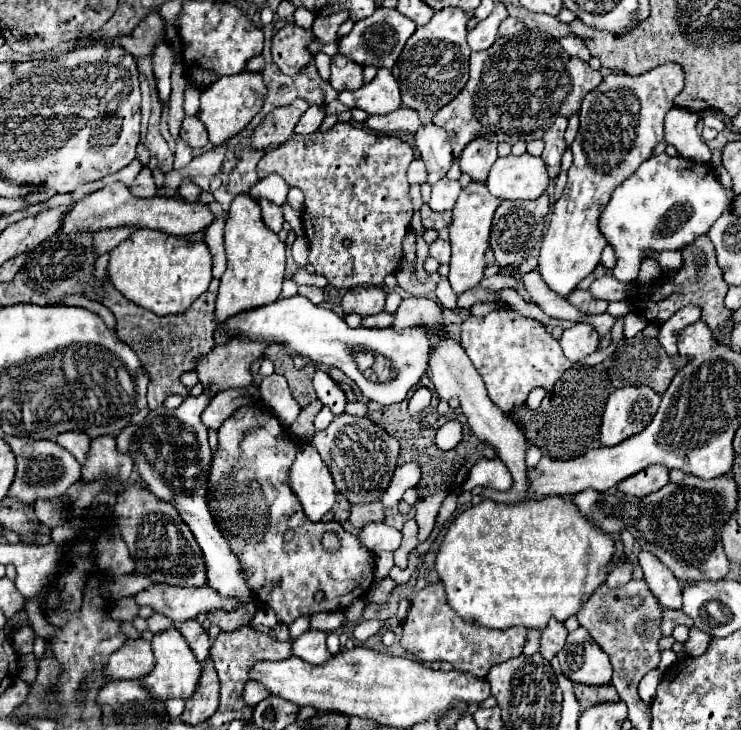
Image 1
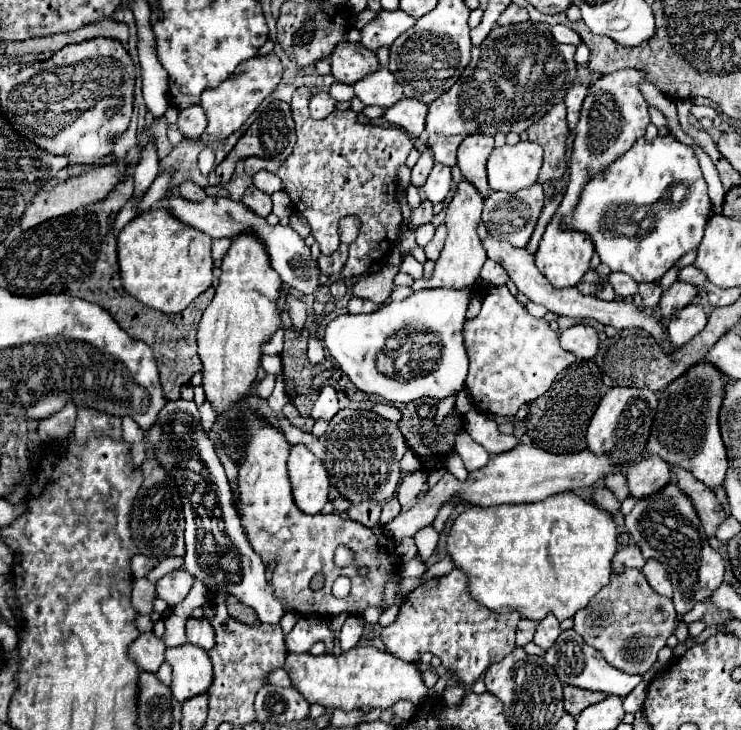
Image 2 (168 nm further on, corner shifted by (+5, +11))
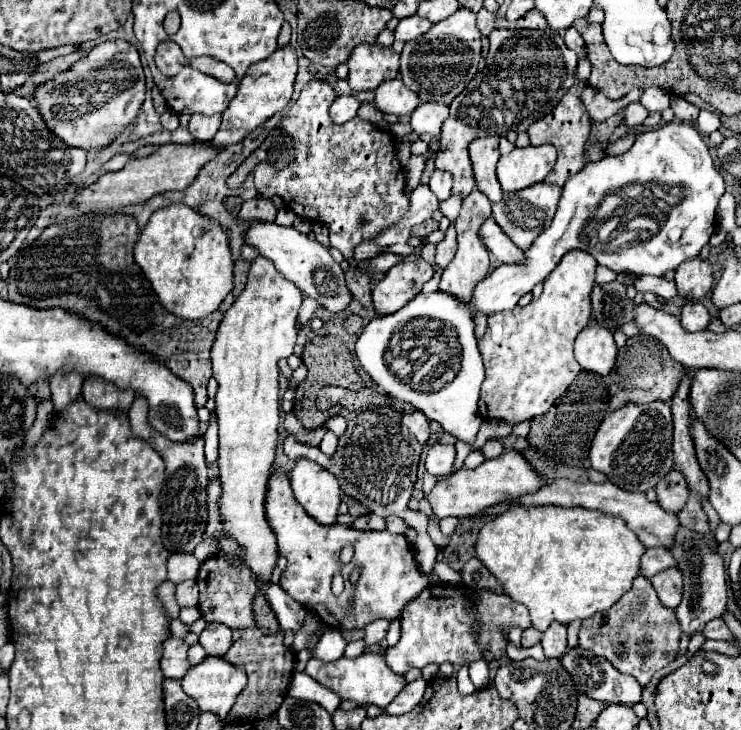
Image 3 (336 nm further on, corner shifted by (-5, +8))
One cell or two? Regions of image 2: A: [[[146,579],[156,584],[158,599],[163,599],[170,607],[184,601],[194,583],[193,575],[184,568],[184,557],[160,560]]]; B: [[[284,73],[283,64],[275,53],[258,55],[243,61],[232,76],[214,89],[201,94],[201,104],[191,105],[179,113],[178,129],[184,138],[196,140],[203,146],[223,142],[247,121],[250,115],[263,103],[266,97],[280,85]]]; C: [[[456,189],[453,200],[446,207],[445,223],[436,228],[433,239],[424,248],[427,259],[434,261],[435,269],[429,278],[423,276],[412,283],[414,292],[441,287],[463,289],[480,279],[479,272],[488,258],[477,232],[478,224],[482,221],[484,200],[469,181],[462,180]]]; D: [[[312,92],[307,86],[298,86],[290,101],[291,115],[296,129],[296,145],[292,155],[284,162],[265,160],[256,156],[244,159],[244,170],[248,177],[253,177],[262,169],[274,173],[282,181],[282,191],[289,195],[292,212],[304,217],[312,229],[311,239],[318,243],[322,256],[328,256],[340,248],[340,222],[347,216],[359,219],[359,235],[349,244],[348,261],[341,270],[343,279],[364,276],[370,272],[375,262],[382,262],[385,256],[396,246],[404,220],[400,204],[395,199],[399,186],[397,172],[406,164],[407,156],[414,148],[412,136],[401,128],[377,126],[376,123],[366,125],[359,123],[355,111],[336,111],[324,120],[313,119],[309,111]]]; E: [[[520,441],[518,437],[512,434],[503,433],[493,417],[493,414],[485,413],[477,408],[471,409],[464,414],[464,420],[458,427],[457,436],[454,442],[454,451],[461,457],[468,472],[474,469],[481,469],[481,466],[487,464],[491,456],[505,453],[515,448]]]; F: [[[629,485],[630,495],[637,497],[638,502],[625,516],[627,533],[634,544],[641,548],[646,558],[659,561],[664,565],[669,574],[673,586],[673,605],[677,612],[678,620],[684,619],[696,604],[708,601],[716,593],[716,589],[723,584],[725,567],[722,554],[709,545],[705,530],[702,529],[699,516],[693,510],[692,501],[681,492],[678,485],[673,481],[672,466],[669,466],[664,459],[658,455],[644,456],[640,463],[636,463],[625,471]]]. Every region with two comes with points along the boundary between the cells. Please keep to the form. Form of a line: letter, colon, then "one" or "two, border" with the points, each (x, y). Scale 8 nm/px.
A: two, border (183, 568), (177, 568), (163, 574), (156, 583)
B: two, border (200, 104), (206, 115), (207, 124), (198, 140)
C: two, border (444, 223), (447, 229), (446, 237), (439, 256), (434, 262)
D: one
E: two, border (461, 424), (469, 435), (491, 455)
F: two, border (672, 481), (659, 491), (638, 499)

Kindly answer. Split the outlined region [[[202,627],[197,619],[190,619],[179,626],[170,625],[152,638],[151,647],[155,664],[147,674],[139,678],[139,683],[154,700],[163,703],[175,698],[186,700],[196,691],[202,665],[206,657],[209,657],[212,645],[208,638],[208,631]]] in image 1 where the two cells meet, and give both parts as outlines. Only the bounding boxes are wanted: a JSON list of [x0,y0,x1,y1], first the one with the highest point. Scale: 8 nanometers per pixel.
[[179,619,212,663],[139,625,203,703]]

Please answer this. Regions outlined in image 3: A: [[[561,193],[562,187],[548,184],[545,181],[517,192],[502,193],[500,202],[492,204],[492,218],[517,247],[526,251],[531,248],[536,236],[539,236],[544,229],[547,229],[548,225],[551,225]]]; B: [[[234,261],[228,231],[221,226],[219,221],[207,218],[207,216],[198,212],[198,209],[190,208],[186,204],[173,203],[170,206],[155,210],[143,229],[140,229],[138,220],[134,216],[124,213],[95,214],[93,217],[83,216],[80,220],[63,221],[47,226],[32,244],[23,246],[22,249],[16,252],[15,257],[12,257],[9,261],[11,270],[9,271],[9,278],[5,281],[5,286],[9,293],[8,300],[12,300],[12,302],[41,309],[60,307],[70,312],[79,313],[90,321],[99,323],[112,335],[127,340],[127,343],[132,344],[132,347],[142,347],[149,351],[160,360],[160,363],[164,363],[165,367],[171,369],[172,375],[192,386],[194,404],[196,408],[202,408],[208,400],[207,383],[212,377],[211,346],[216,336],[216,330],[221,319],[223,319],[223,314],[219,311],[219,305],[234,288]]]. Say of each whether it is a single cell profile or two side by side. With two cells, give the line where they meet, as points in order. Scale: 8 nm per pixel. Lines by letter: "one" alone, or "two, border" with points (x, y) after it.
A: one
B: two, border (140, 229), (132, 254), (158, 302), (171, 314), (191, 320), (205, 317), (218, 309)

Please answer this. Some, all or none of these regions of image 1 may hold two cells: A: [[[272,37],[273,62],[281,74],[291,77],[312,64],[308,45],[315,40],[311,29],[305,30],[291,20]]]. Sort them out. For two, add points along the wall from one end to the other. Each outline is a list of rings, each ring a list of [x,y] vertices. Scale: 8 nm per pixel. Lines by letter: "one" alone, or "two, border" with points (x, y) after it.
A: one

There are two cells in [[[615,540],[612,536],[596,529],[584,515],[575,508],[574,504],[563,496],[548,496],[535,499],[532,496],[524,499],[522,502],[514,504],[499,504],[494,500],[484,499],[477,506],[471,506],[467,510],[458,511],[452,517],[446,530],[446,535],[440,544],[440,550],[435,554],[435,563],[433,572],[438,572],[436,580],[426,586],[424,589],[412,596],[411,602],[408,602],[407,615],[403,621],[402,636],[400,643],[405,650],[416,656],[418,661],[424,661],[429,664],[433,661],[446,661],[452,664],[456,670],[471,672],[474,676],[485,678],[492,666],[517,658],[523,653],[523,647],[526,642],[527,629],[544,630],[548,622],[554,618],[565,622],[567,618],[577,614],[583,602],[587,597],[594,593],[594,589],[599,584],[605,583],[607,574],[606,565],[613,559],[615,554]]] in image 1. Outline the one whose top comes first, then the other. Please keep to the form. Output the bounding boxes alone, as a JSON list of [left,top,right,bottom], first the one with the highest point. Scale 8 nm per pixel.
[[433,496,615,630],[400,580,527,678]]

